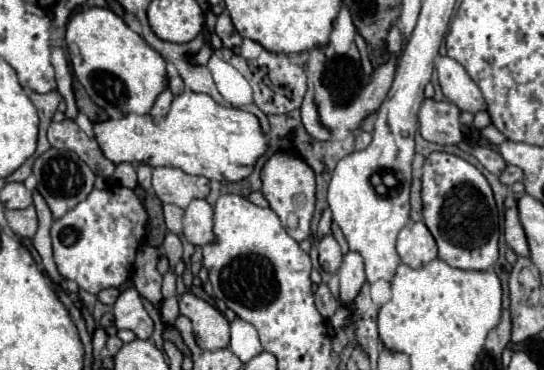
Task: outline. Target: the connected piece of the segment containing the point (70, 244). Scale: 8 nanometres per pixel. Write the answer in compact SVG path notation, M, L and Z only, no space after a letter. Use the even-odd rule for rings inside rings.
M110 184L104 190L94 188L74 210L52 222L50 236L60 276L92 294L112 286L118 288L130 276L146 222L148 212L134 190L120 188L120 184Z

